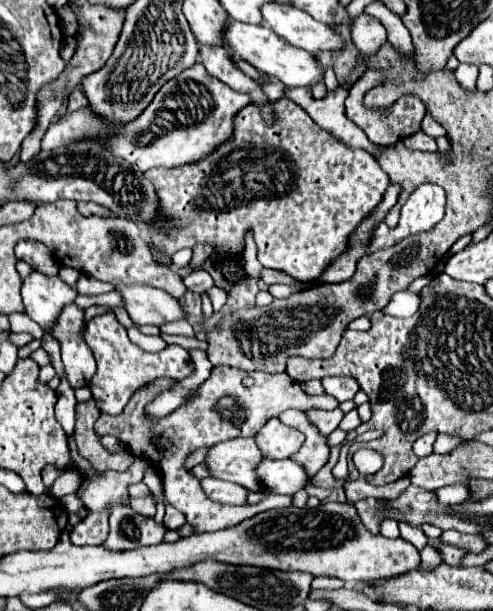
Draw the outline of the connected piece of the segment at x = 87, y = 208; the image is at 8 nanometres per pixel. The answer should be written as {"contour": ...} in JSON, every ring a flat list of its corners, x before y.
{"contour":[[78,203,78,211,84,217,90,217,90,215,112,215,110,211,106,211,104,207,98,207,96,203]]}

